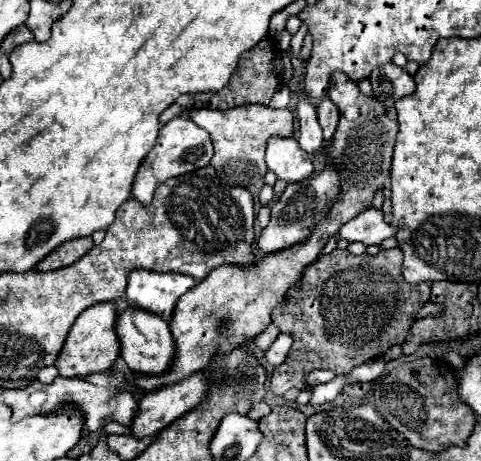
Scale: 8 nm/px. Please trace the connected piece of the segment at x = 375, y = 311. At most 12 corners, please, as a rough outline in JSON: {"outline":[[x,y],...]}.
{"outline":[[400,247],[336,249],[272,323],[294,339],[282,397],[314,369],[348,375],[404,343],[430,301]]}

